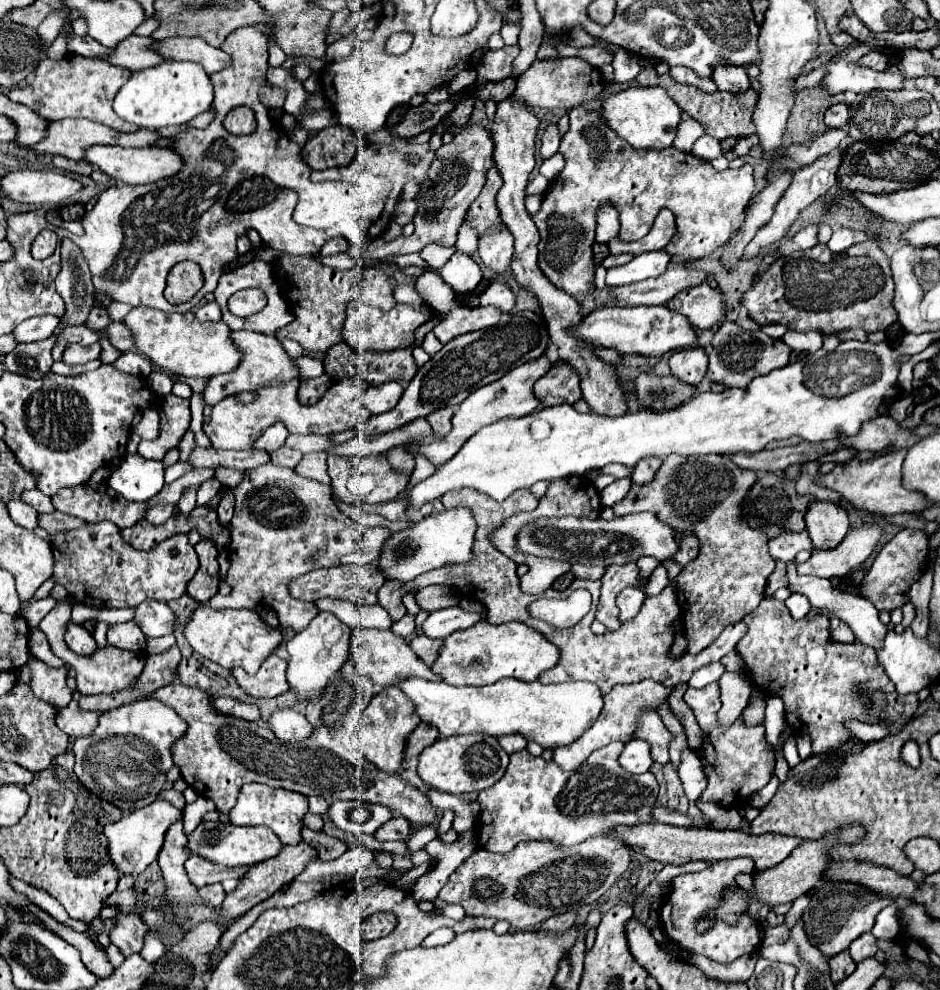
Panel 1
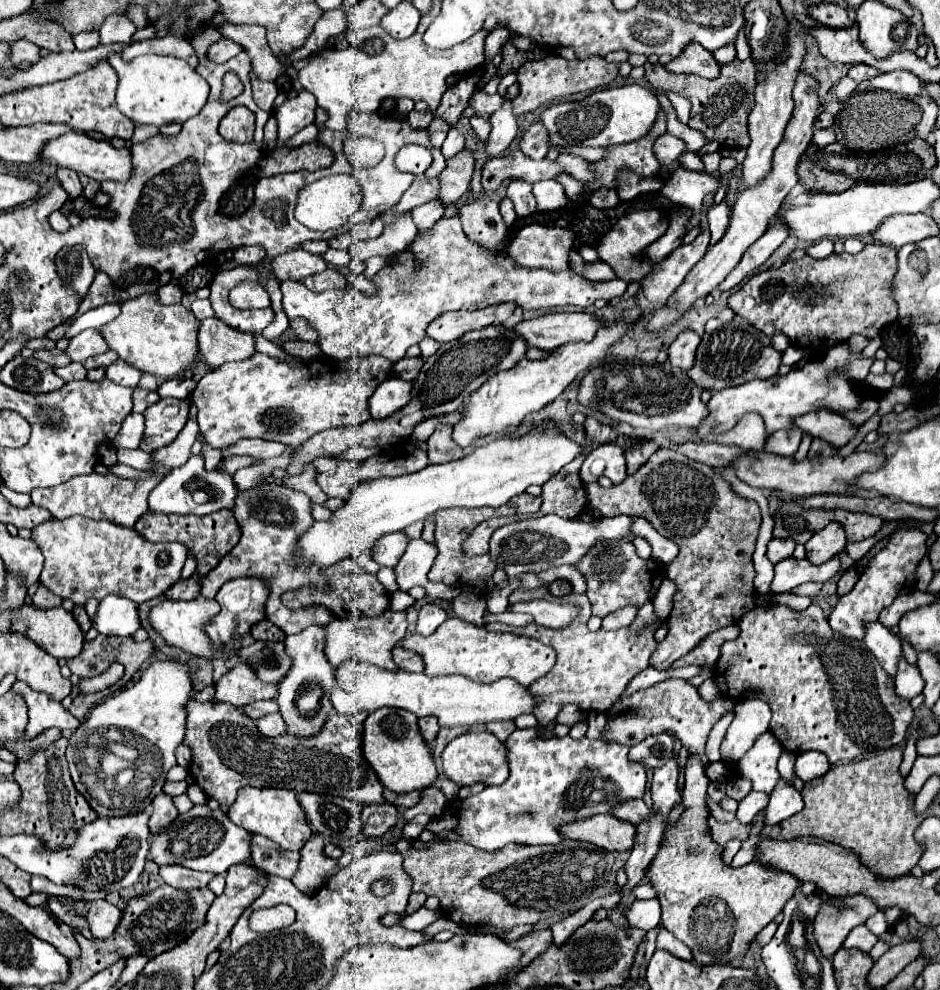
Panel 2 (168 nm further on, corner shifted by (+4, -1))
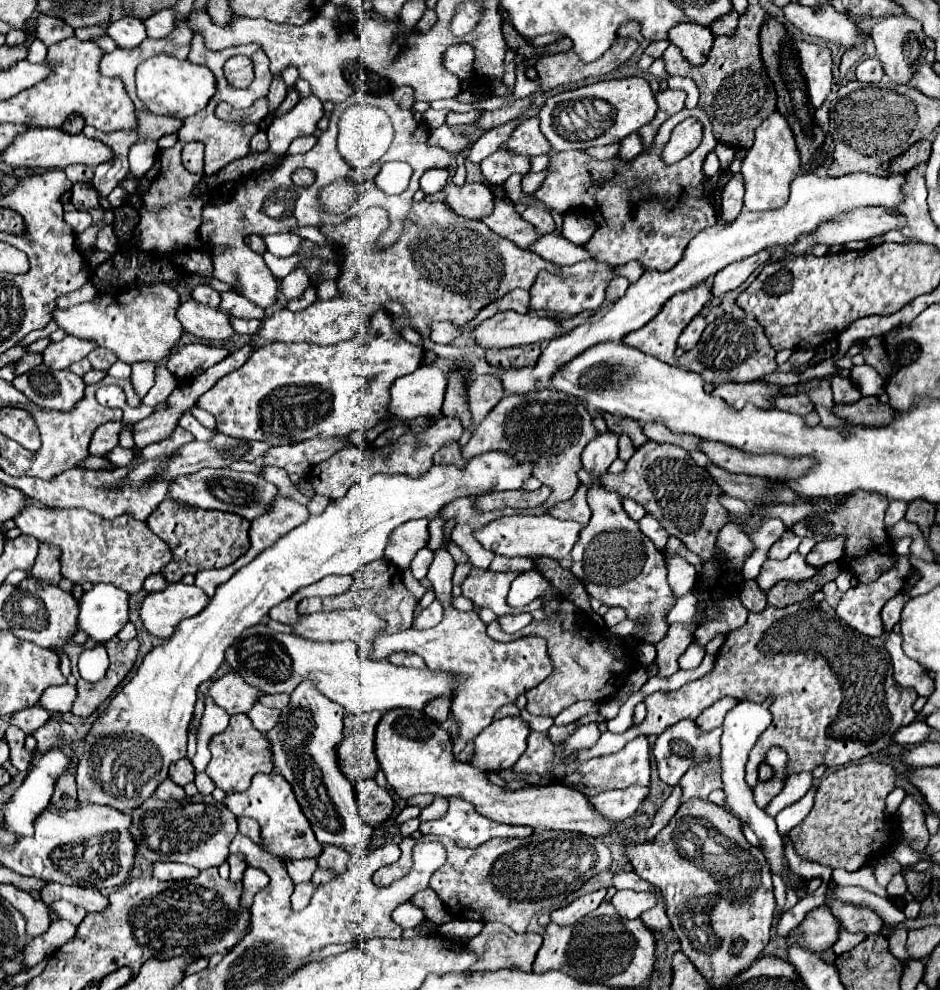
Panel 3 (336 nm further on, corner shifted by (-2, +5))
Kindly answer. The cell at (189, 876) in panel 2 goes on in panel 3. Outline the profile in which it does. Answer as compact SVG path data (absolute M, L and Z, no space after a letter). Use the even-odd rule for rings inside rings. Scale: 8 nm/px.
M153 863L153 877L159 881L175 881L175 879L191 879L197 877L201 871L183 865L183 863Z

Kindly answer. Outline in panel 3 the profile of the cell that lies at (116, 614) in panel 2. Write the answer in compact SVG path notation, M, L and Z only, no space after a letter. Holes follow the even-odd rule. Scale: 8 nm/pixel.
M97 583L91 591L85 591L79 601L79 629L83 629L91 639L103 643L115 637L123 625L129 623L129 593L109 585L109 583Z

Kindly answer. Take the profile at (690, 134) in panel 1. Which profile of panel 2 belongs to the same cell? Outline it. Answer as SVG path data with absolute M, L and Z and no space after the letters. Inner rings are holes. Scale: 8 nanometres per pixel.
M667 91L665 95L667 95L669 101L673 103L673 109L675 109L677 119L687 125L687 121L689 121L689 111L691 111L691 103L689 103L685 97L681 97L681 95L673 93L673 91Z

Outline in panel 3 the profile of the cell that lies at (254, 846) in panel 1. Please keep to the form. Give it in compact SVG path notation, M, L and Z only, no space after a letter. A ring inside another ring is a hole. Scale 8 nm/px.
M197 793L195 797L183 797L179 801L159 801L149 797L141 807L133 813L131 833L135 835L139 853L155 861L177 861L185 865L193 865L201 871L219 867L229 857L229 843L237 835L237 819L227 807L215 801L211 795Z

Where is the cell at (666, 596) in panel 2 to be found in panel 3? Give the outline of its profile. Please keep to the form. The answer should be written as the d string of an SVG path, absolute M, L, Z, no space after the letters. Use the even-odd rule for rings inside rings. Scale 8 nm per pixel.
M665 555L665 563L667 563L667 581L673 589L675 599L681 599L685 593L689 593L695 585L695 567L689 565L687 561L683 561L681 557L669 557Z

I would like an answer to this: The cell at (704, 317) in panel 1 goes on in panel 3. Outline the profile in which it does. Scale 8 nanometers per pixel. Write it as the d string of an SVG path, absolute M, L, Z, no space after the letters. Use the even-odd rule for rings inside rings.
M695 107L683 109L669 117L661 125L651 151L641 153L631 163L623 163L617 157L609 161L595 161L583 150L557 153L549 147L547 139L539 131L539 117L525 119L511 133L503 147L523 155L550 156L548 175L535 195L557 213L565 213L567 209L579 205L589 207L595 213L593 217L599 227L587 243L587 249L591 255L595 255L597 261L609 265L627 265L629 261L639 261L645 271L669 271L683 259L689 241L703 229L717 223L713 205L709 201L697 201L705 183L703 161L715 145L717 141L711 133L711 121L699 107ZM687 117L695 117L703 125L703 143L679 163L665 165L659 153L669 141L673 127ZM649 199L655 199L655 203L649 203ZM631 203L639 203L639 207L629 207Z

